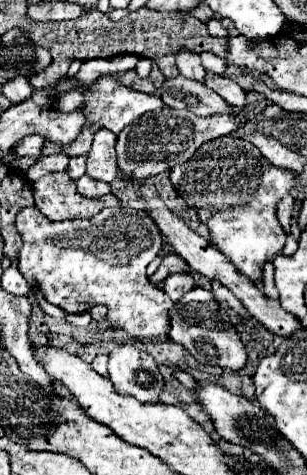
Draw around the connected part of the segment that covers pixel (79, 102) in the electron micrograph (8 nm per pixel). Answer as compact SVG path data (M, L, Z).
M105 75L105 77L99 77L91 85L77 85L75 89L69 89L69 91L59 93L59 97L55 99L55 107L59 111L63 111L63 113L69 113L69 111L75 111L77 107L81 107L81 111L85 115L85 125L83 125L83 131L77 135L77 139L73 143L69 143L69 145L55 145L55 143L49 143L47 141L45 143L45 149L41 151L41 155L51 155L51 153L65 151L69 157L77 157L77 155L87 155L89 153L93 135L99 129L105 127L105 129L109 129L113 133L121 133L127 125L131 125L143 113L161 109L163 107L163 101L159 97L155 97L155 95L147 95L147 93L139 93L135 89L123 87L115 77Z

